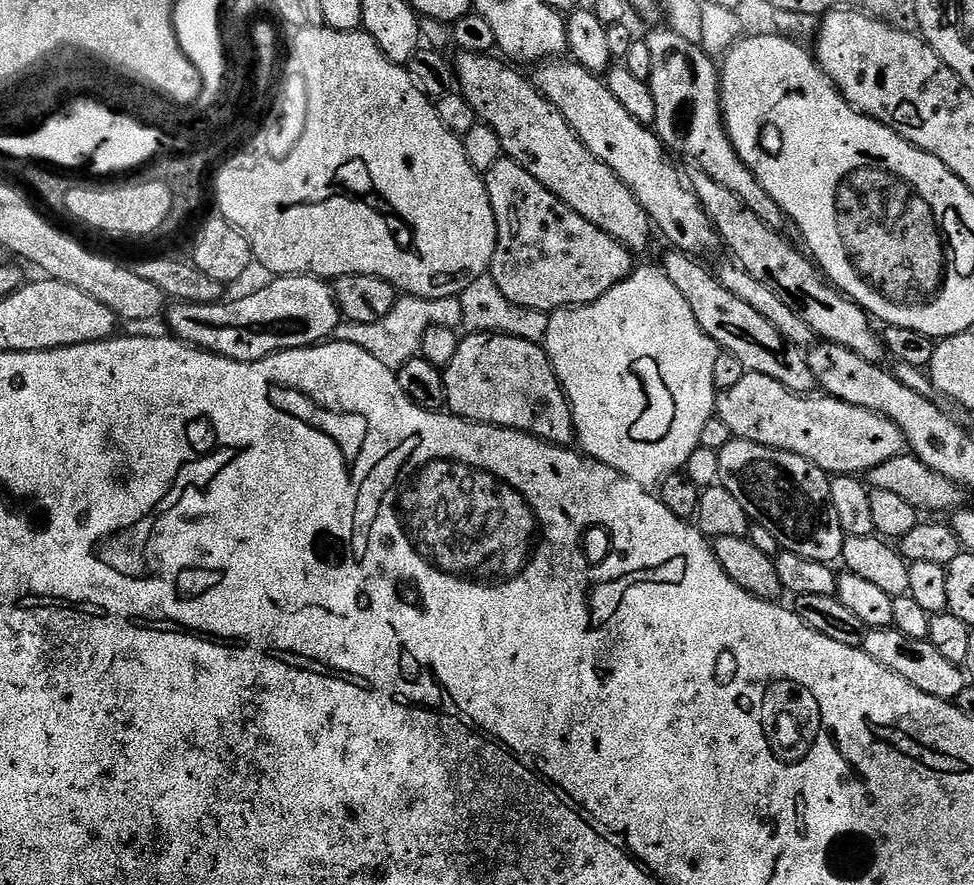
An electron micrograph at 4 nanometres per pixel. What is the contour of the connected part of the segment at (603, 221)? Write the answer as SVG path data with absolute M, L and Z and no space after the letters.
M460 52L454 60L458 90L474 106L481 124L488 124L502 142L502 153L516 160L535 180L542 182L566 206L573 208L586 222L598 226L633 254L644 252L654 237L654 225L634 194L594 154L590 154L562 114L536 89L535 83L515 72L495 55L475 56Z

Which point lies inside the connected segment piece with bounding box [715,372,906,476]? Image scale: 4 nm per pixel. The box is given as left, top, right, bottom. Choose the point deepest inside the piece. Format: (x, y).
(842, 439)

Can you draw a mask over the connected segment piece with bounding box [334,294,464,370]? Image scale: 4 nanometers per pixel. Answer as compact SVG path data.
M407 294L397 299L395 306L386 314L386 318L378 318L378 322L342 322L334 333L335 339L350 342L354 346L362 346L366 354L374 354L382 366L393 370L401 368L406 362L417 359L422 334L430 330L430 326L446 326L459 329L463 325L462 302L457 297L418 298Z

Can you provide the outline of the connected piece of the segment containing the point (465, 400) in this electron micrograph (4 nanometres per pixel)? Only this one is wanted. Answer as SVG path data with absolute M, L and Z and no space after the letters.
M473 332L461 339L458 354L454 354L442 375L446 408L451 415L473 420L475 424L493 424L499 428L524 432L527 436L545 440L547 444L568 446L575 441L576 431L572 425L568 399L550 358L540 344L513 336L493 336L491 332Z

